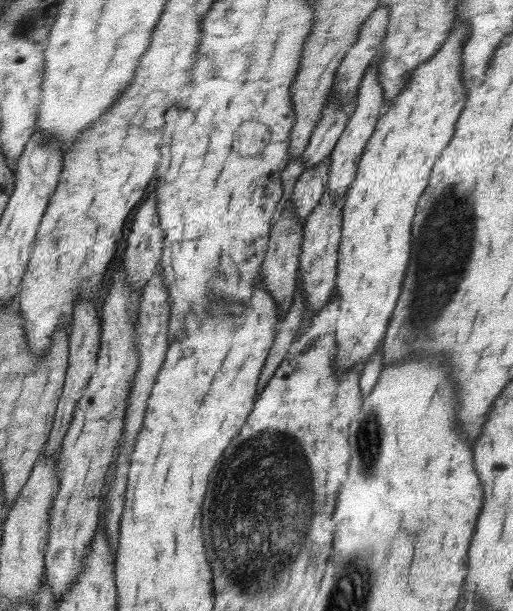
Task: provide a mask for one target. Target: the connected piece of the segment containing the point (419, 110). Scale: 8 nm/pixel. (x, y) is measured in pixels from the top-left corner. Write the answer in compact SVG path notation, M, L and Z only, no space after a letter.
M457 22L448 34L441 48L430 58L411 70L408 84L392 100L387 112L376 123L376 133L368 142L360 158L356 178L346 190L342 207L343 233L340 242L339 265L336 273L337 296L340 298L339 321L337 322L337 370L344 373L355 364L369 361L390 324L391 314L395 310L403 278L407 274L409 250L411 250L411 222L417 212L417 200L427 188L429 174L443 148L453 138L455 122L465 104L465 86L461 78L461 50L469 38L469 24Z

